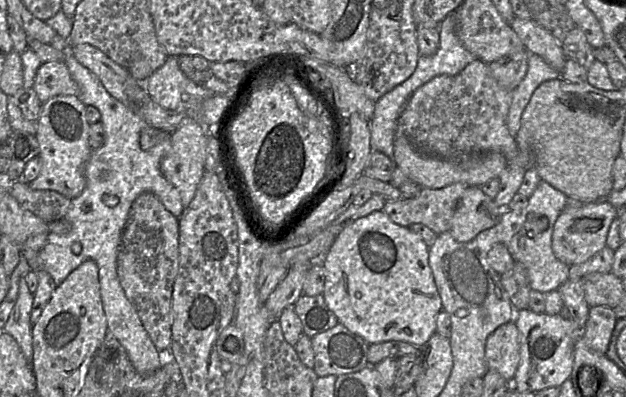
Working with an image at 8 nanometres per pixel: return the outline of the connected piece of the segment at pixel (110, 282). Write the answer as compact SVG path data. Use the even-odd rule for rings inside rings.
M71 43L67 44L63 53L64 62L79 87L78 99L85 106L94 106L100 112L105 140L99 148L92 150L84 168L85 188L79 196L70 199L70 206L62 218L71 223L71 232L66 235L48 234L46 244L39 254L40 268L52 277L57 287L83 262L93 261L98 268L107 329L125 348L135 371L141 375L150 375L161 365L164 354L154 346L126 298L117 277L116 263L123 228L130 208L139 195L144 192L153 193L177 218L184 212L178 191L160 170L160 163L170 148L171 133L150 126L137 109L110 95L100 80L77 61ZM142 132L150 133L156 139L156 144L150 149L143 150L140 147ZM84 205L88 205L90 210L85 212Z

